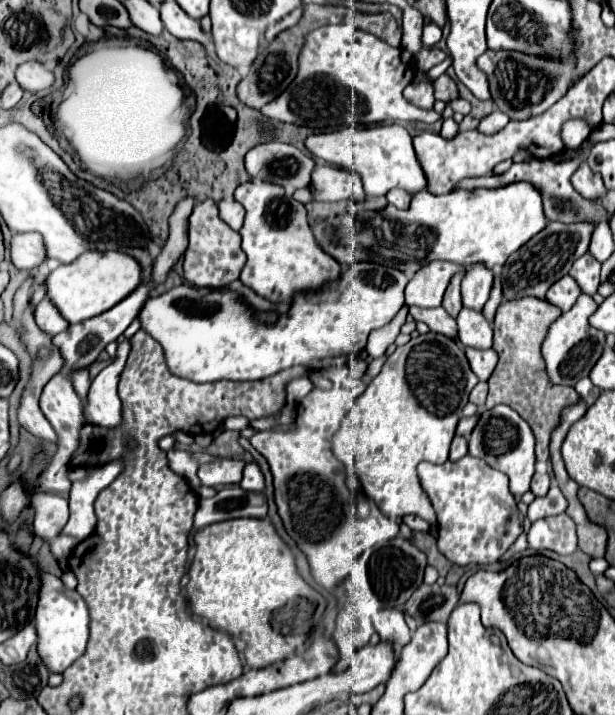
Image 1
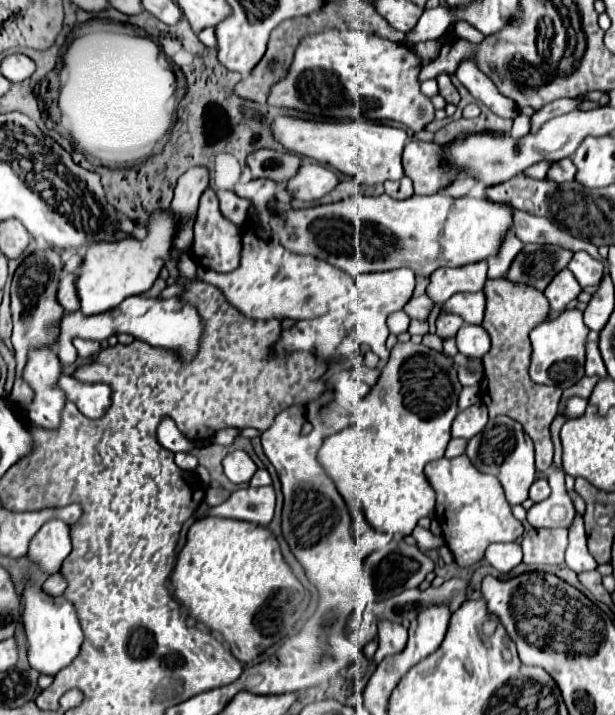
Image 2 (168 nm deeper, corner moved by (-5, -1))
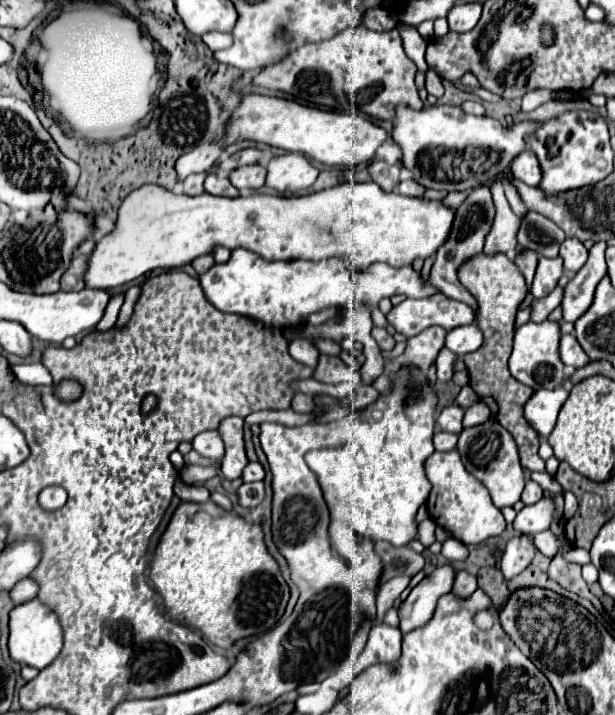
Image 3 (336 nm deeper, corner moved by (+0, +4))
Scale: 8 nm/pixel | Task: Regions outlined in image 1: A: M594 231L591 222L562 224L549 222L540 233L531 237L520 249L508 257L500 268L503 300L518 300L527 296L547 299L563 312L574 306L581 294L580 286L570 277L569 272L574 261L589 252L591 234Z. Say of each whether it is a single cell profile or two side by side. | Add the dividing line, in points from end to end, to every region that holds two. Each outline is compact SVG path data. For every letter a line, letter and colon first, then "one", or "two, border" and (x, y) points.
A: two, border (568, 275), (561, 276), (547, 290), (544, 295), (545, 298)

